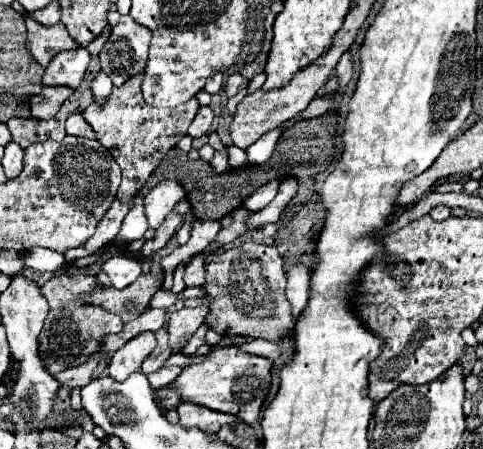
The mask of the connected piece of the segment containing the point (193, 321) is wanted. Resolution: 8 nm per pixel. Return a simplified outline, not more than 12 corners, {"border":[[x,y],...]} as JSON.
{"border":[[208,306],[182,308],[168,316],[168,344],[182,352],[180,340],[192,338]]}

